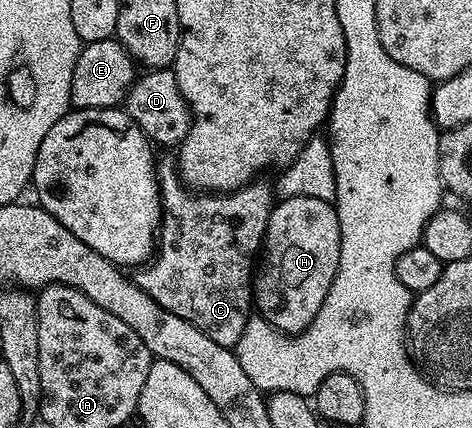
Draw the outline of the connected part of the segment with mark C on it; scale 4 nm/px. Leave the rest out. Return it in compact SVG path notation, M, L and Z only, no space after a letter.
M162 158L157 165L161 225L157 232L155 258L146 262L135 275L139 289L163 305L163 309L175 313L175 317L183 317L183 321L191 321L191 325L207 333L211 341L219 341L219 345L230 349L236 348L239 337L243 337L243 329L255 307L252 284L255 260L265 242L267 221L275 202L272 189L261 182L254 181L228 193L198 193L181 182L172 158Z

